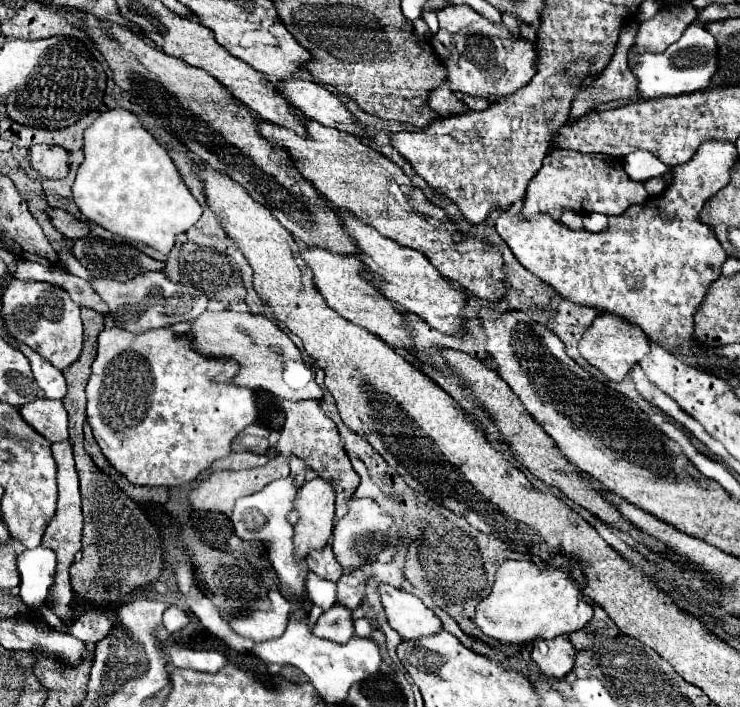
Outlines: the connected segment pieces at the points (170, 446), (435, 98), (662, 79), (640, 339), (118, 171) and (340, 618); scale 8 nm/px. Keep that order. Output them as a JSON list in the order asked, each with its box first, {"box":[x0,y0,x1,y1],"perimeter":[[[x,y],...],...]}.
[{"box":[86,326,258,486],"perimeter":[[[110,326],[104,328],[98,336],[98,352],[96,358],[92,362],[92,374],[86,386],[86,394],[88,394],[88,424],[92,426],[94,438],[98,442],[98,446],[102,448],[102,454],[108,458],[108,462],[124,476],[128,478],[128,482],[136,484],[136,486],[180,486],[180,484],[188,484],[192,480],[198,478],[200,472],[204,472],[206,468],[210,468],[210,464],[218,458],[224,458],[232,452],[232,442],[234,438],[250,424],[256,422],[258,418],[258,406],[256,406],[256,398],[254,398],[254,390],[248,390],[244,386],[234,384],[234,378],[240,370],[240,364],[234,362],[232,358],[212,358],[212,356],[202,356],[200,352],[196,352],[196,348],[192,346],[192,338],[186,334],[176,334],[170,328],[152,328],[152,330],[144,330],[144,332],[128,332],[120,326]]]},{"box":[430,82,464,116],"perimeter":[[[442,82],[432,94],[430,94],[430,100],[432,104],[432,110],[436,110],[438,114],[444,116],[454,116],[454,114],[460,114],[464,112],[464,102],[460,98],[456,98],[450,90],[448,90],[448,82]]]},{"box":[632,22,718,98],"perimeter":[[[692,22],[684,36],[674,42],[664,54],[644,54],[638,58],[638,64],[632,68],[632,72],[638,78],[638,90],[640,98],[660,98],[660,96],[678,96],[686,92],[698,92],[706,90],[718,68],[718,46],[716,38],[698,22]]]},{"box":[578,312,650,382],"perimeter":[[[600,312],[600,316],[594,320],[592,328],[580,340],[578,350],[592,366],[596,366],[600,372],[604,372],[612,382],[620,382],[630,372],[630,368],[634,364],[638,364],[650,352],[650,340],[640,330],[640,326],[630,324],[628,320],[620,318],[618,314]]]},{"box":[72,108,202,254],"perimeter":[[[114,108],[100,114],[94,124],[84,132],[84,154],[86,158],[78,168],[78,176],[72,186],[72,196],[80,212],[90,222],[104,226],[106,230],[122,236],[128,242],[144,242],[160,250],[162,254],[168,254],[176,242],[176,236],[186,232],[200,220],[202,206],[190,194],[166,148],[142,126],[134,112]]]},{"box":[312,604,354,642],"perimeter":[[[334,604],[330,610],[326,610],[314,624],[312,634],[318,638],[326,638],[332,642],[346,642],[354,636],[354,618],[352,610],[346,606]]]}]

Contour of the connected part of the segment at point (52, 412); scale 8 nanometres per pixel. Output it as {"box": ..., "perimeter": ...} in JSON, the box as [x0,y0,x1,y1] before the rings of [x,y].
{"box":[20,398,68,442],"perimeter":[[[38,398],[36,402],[22,406],[20,414],[50,442],[68,440],[68,416],[62,406],[62,400]]]}

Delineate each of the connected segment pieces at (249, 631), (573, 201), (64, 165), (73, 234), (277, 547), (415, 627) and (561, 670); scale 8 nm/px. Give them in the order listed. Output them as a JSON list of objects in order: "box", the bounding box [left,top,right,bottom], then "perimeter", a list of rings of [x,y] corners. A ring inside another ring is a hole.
[{"box":[228,590,292,642],"perimeter":[[[278,590],[270,592],[270,602],[272,602],[272,610],[252,612],[248,616],[232,618],[228,622],[230,628],[240,636],[252,638],[254,642],[270,640],[270,638],[276,638],[276,636],[284,634],[286,624],[288,624],[288,614],[290,614],[292,606]]]},{"box":[522,148,648,220],"perimeter":[[[554,148],[546,154],[544,166],[528,184],[528,192],[524,198],[522,216],[532,218],[534,214],[550,214],[552,218],[560,220],[562,208],[572,208],[580,214],[586,212],[600,212],[606,216],[624,214],[624,210],[632,204],[644,204],[648,192],[644,190],[642,182],[632,180],[618,158],[608,158],[604,154],[580,154],[576,150]]]},{"box":[30,144,70,178],"perimeter":[[[44,144],[32,146],[30,164],[44,178],[64,178],[70,170],[68,152],[62,146],[44,146]]]},{"box":[48,208,90,240],"perimeter":[[[48,208],[48,214],[52,218],[52,224],[56,226],[58,232],[62,232],[68,240],[78,240],[86,238],[90,234],[90,228],[84,220],[78,220],[74,214],[60,210],[60,208]]]},{"box":[232,474,306,596],"perimeter":[[[290,474],[284,480],[270,482],[266,488],[252,496],[244,496],[236,502],[234,514],[232,514],[232,524],[236,534],[242,540],[266,540],[268,542],[268,554],[270,562],[280,578],[280,582],[294,594],[302,596],[304,594],[304,580],[306,580],[306,564],[302,558],[296,558],[296,548],[294,548],[294,524],[288,522],[288,514],[294,510],[294,502],[298,498],[300,486],[296,484],[296,476]]]},{"box":[380,584,442,640],"perimeter":[[[380,584],[380,596],[390,626],[404,640],[418,640],[442,632],[440,618],[414,594],[388,584]]]},{"box":[532,636,576,678],"perimeter":[[[556,636],[552,640],[536,638],[532,646],[532,660],[544,674],[554,678],[564,678],[572,670],[574,656],[576,648],[566,636]]]}]

